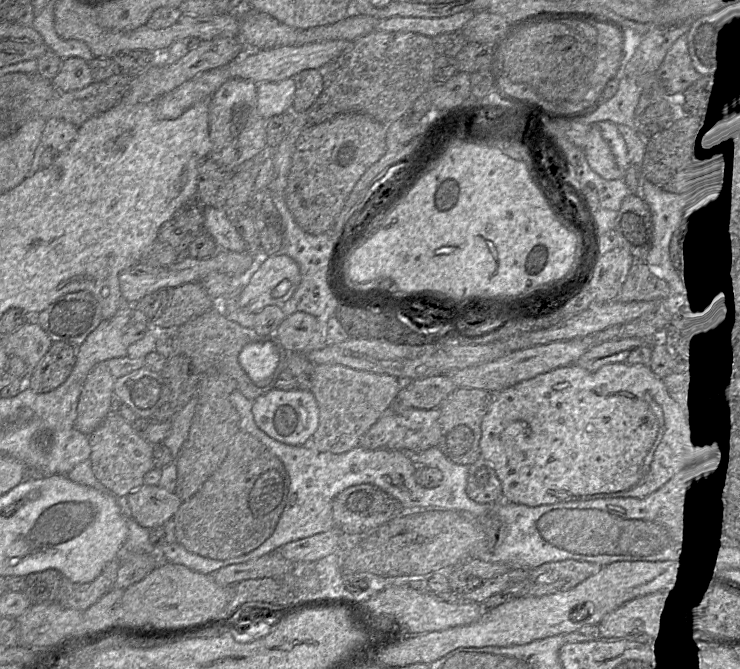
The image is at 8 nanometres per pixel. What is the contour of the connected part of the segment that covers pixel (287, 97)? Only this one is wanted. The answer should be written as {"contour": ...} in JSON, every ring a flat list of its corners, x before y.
{"contour":[[293,78,257,85,257,109,265,119,292,110,295,93]]}

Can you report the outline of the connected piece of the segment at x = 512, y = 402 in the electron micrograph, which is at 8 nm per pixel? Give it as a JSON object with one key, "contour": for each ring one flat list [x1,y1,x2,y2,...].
{"contour":[[627,362,609,363,591,372,570,364,541,373,521,381,499,393,482,419,480,439,481,457,489,461,502,485,502,497,507,502,536,507,561,502,586,502,610,498,644,498,663,486,676,471,683,457,691,452,694,444,692,425,684,404,671,393,663,379,655,374,647,364]]}

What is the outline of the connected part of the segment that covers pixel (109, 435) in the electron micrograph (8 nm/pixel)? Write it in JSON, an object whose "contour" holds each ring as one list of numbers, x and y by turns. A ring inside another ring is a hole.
{"contour":[[109,413,105,420,89,435,89,460,95,477,116,497,126,497,143,485,144,475,154,468,153,445,119,413]]}

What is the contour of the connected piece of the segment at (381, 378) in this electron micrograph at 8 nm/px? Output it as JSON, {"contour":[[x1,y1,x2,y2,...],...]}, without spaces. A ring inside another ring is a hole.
{"contour":[[339,364,316,365,312,385,319,407,319,426,310,445,320,452,344,453,359,445,363,435,392,403,403,382,395,376,355,370]]}

